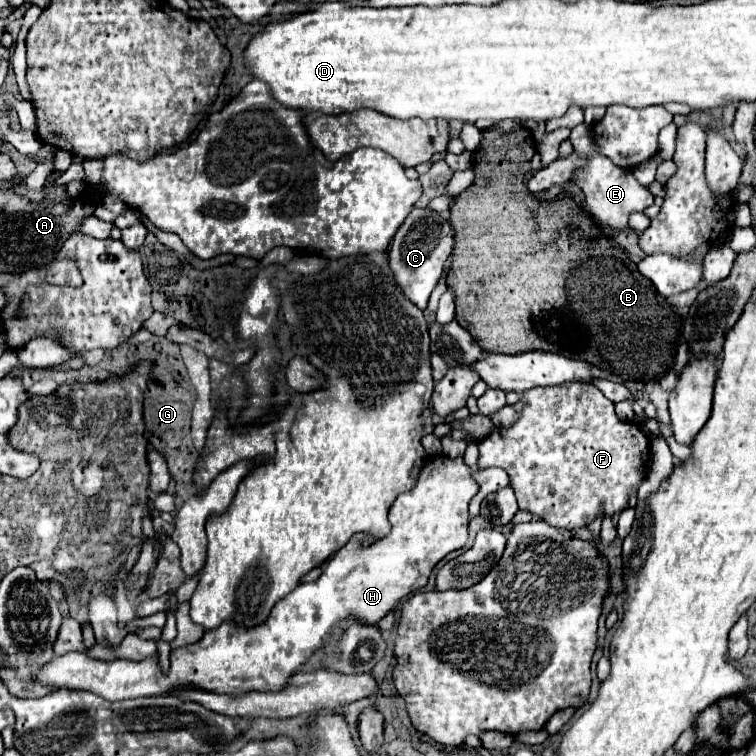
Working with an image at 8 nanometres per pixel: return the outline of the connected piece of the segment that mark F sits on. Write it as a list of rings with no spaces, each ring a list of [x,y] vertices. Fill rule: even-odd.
[[[562,383],[562,387],[536,387],[536,389],[528,389],[522,393],[522,399],[526,401],[524,409],[520,411],[520,419],[512,425],[512,427],[500,427],[494,429],[484,441],[480,441],[478,449],[480,449],[480,459],[478,459],[478,467],[500,467],[510,475],[510,485],[518,497],[518,505],[520,509],[526,509],[530,513],[534,513],[538,519],[546,521],[552,527],[564,527],[564,529],[576,529],[576,527],[584,527],[588,523],[592,523],[596,519],[596,515],[602,511],[604,515],[614,515],[618,511],[624,511],[628,507],[628,491],[630,489],[638,489],[644,475],[646,475],[646,461],[648,461],[648,453],[650,453],[650,441],[646,439],[646,435],[642,433],[640,425],[636,423],[628,423],[628,421],[620,421],[614,413],[614,403],[610,399],[606,399],[602,395],[602,391],[598,387],[594,387],[592,383]]]

